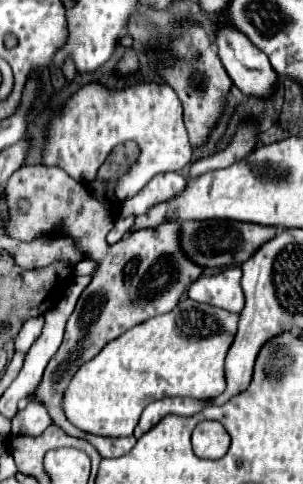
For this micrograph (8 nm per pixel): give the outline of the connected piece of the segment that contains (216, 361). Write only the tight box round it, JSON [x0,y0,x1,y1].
[65,299,239,437]

